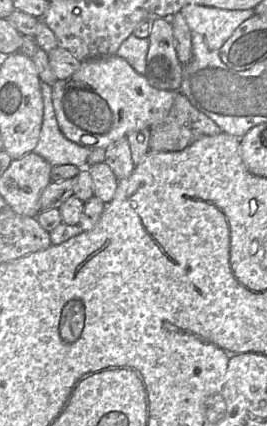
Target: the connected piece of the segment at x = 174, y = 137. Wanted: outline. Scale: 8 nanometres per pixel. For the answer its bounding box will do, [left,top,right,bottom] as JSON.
[149,93,221,152]

